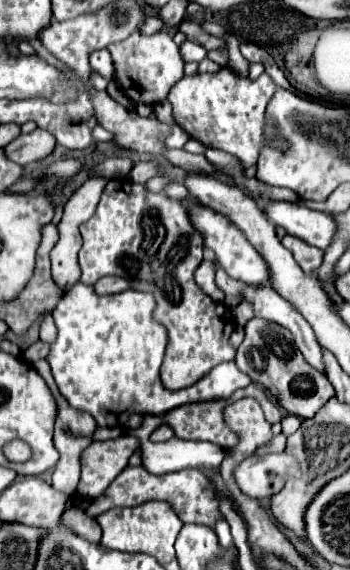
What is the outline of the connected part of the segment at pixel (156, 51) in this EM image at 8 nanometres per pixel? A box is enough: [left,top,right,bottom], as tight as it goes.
[110,29,184,103]

